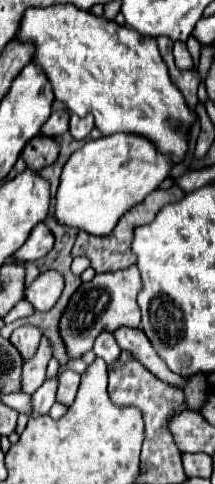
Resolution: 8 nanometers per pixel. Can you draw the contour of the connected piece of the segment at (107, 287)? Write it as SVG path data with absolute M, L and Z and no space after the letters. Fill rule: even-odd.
M129 266L115 272L95 274L91 282L83 282L75 298L71 296L69 306L61 318L61 336L65 340L67 352L71 358L81 358L83 352L91 350L97 334L101 330L115 332L119 326L139 326L141 310L137 304L137 292L141 290L141 278L137 266Z

